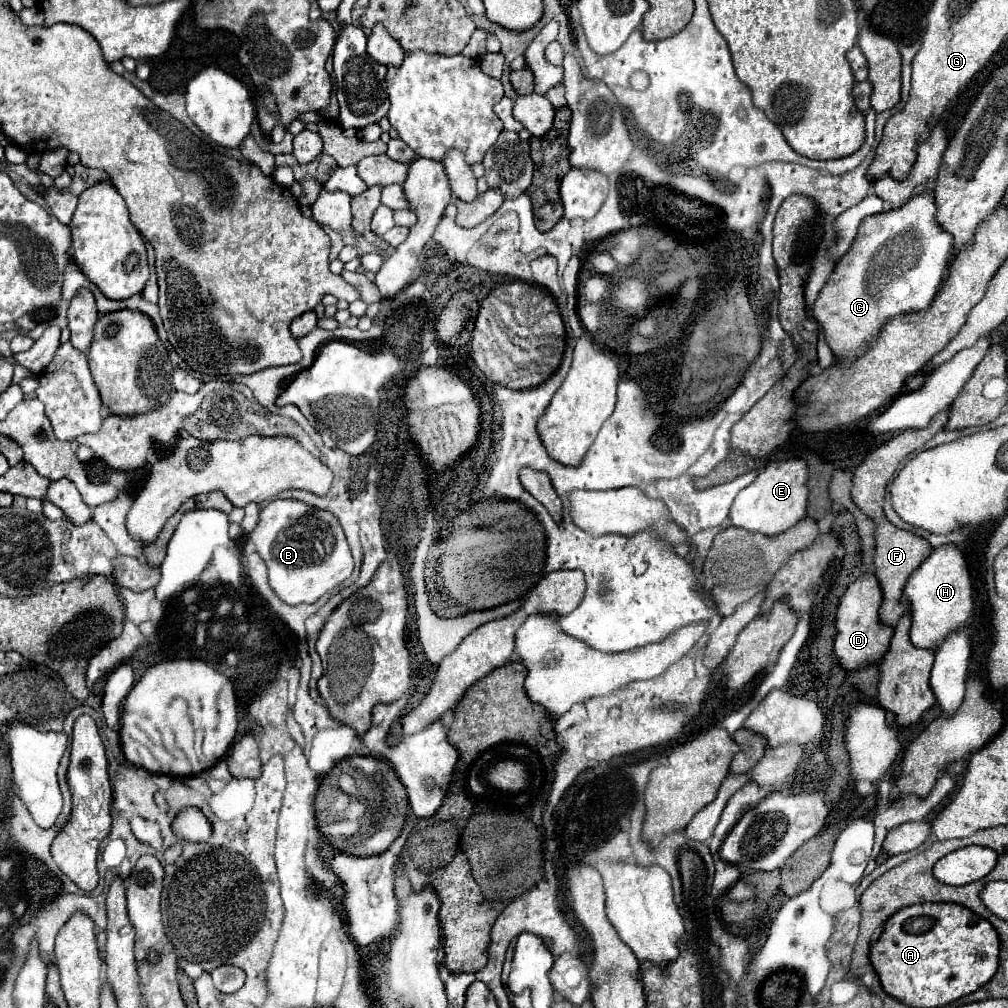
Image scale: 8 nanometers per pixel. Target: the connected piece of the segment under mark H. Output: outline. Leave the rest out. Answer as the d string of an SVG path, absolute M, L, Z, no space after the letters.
M945 545L923 561L923 565L909 577L903 601L909 603L911 631L909 639L915 647L937 651L937 647L955 631L967 625L973 611L973 587L963 553L955 545Z

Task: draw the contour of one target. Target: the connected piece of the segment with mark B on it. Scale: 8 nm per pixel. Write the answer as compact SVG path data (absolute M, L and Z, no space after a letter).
M275 499L259 513L259 523L249 535L257 553L267 563L269 585L287 605L315 603L353 573L353 557L337 519L321 509L293 499Z

